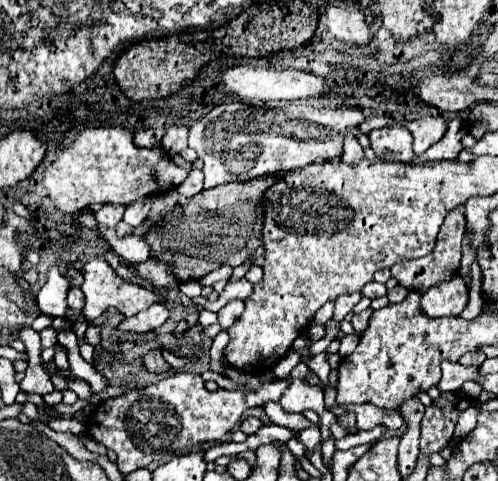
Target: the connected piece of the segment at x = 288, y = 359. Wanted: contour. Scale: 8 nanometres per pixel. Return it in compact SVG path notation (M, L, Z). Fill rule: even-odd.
M290 350L281 357L272 367L272 372L276 379L287 379L294 367L301 362L301 356L298 352Z

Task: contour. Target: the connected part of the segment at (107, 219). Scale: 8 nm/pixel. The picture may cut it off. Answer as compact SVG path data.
M105 204L95 217L98 223L105 224L105 226L115 229L115 226L122 221L125 208L121 205Z

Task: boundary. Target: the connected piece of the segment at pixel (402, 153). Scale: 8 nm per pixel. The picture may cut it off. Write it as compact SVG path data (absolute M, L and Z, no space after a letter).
M391 124L379 130L371 130L369 134L371 148L375 150L379 160L385 162L413 162L415 154L411 150L413 136L401 124Z

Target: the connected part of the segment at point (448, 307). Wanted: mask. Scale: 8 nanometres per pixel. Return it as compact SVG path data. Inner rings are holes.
M461 276L437 284L427 292L421 292L421 312L429 318L459 316L467 306L467 302L469 302L469 290Z

